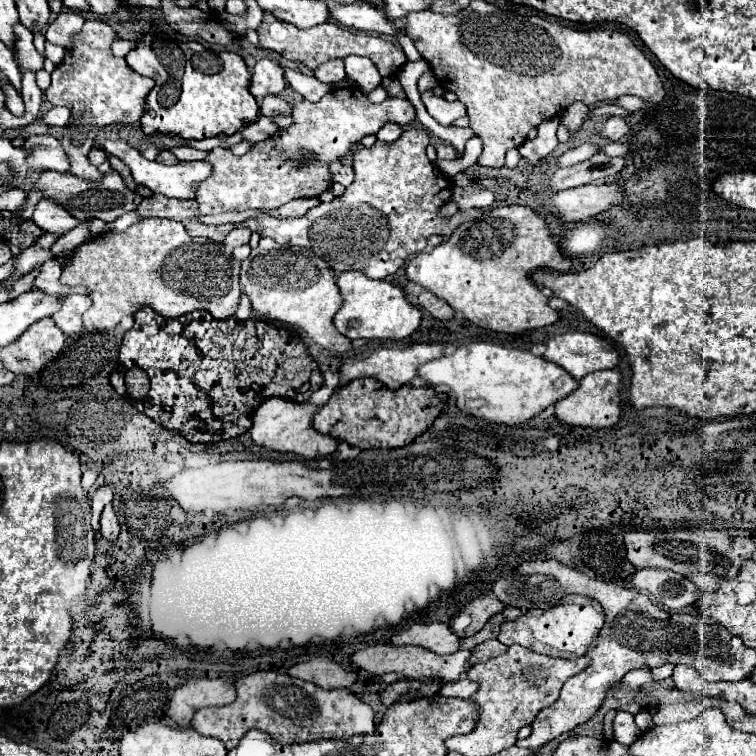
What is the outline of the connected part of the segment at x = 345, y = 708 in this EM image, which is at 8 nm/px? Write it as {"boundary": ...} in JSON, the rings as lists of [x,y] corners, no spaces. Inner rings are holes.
{"boundary":[[[258,671],[258,673],[238,679],[236,691],[238,691],[238,697],[234,703],[224,705],[224,707],[204,707],[192,719],[194,731],[220,739],[226,745],[226,749],[236,747],[242,735],[248,733],[250,729],[260,729],[278,743],[308,743],[308,741],[322,741],[322,739],[350,739],[354,735],[370,735],[376,725],[372,707],[362,703],[350,691],[346,689],[326,691],[310,681],[300,681],[290,675],[280,675],[274,671]]]}

